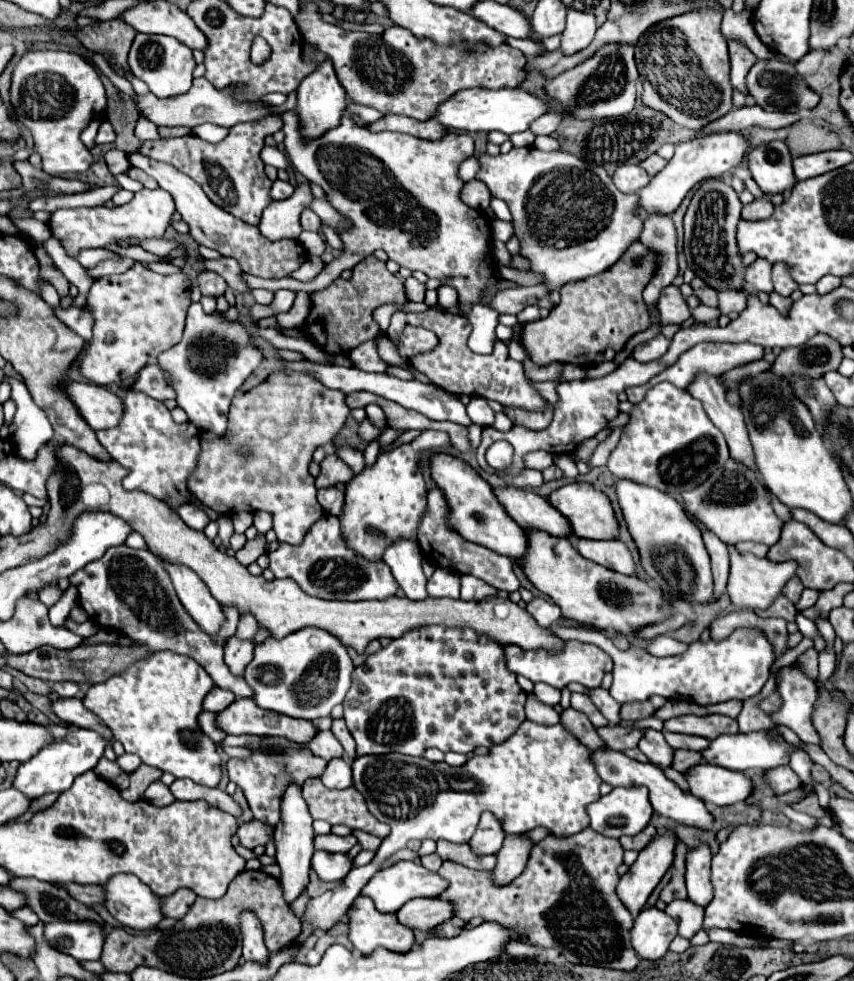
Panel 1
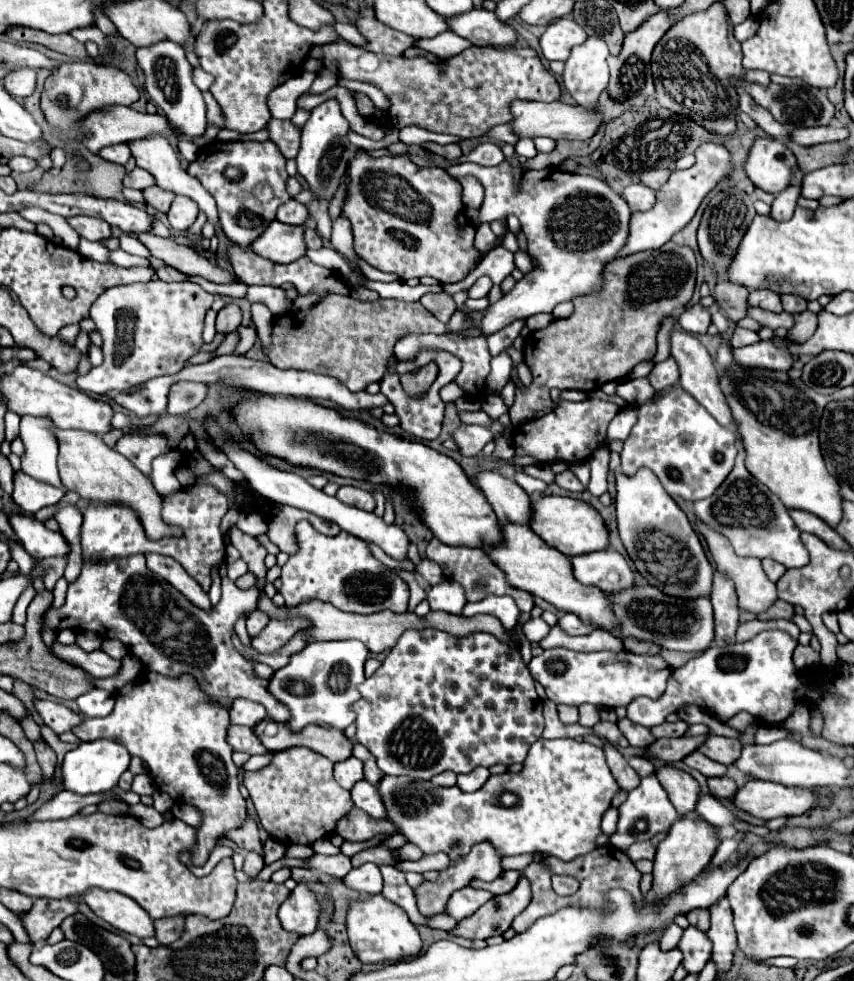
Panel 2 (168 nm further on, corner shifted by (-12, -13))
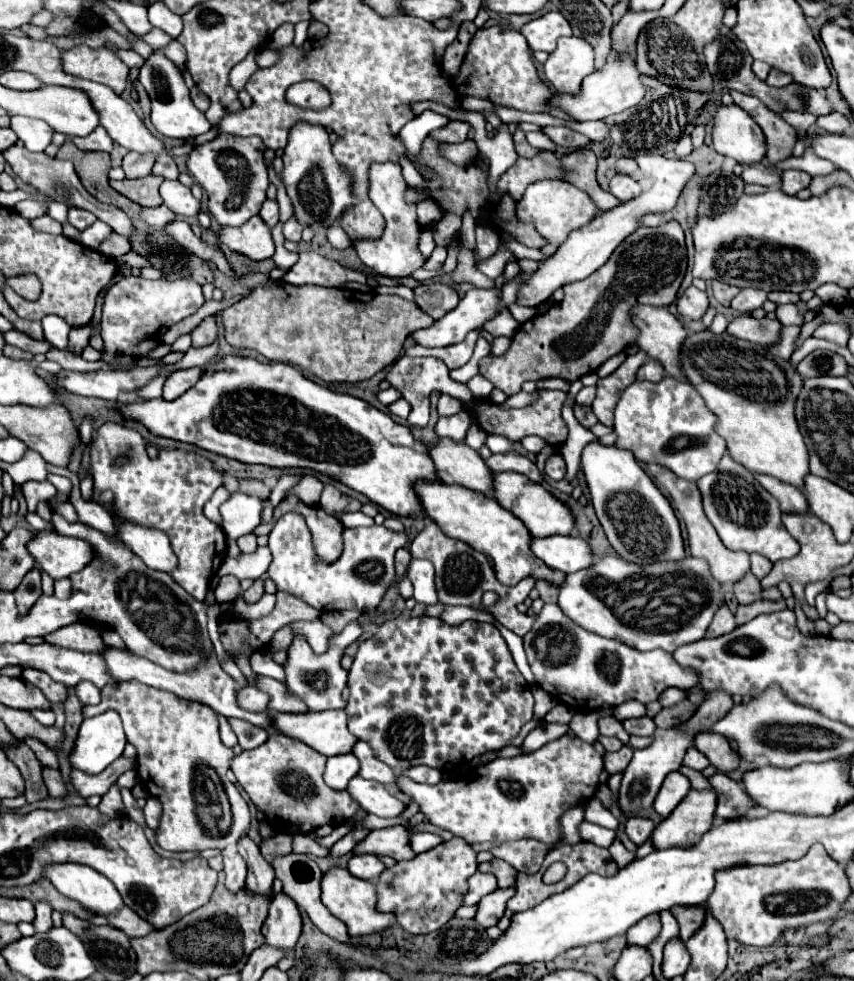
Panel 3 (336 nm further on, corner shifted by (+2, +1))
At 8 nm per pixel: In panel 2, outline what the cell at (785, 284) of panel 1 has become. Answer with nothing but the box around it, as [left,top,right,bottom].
[782,295,806,313]

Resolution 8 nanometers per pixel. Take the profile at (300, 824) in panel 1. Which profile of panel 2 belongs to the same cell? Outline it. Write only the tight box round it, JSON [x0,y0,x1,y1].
[278,881,320,935]

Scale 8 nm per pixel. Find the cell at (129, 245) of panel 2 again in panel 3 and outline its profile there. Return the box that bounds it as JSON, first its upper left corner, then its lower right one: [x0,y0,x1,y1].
[78,221,112,249]

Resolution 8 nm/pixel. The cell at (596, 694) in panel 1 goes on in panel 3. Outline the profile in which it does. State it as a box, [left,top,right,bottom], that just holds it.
[622,717,656,737]

